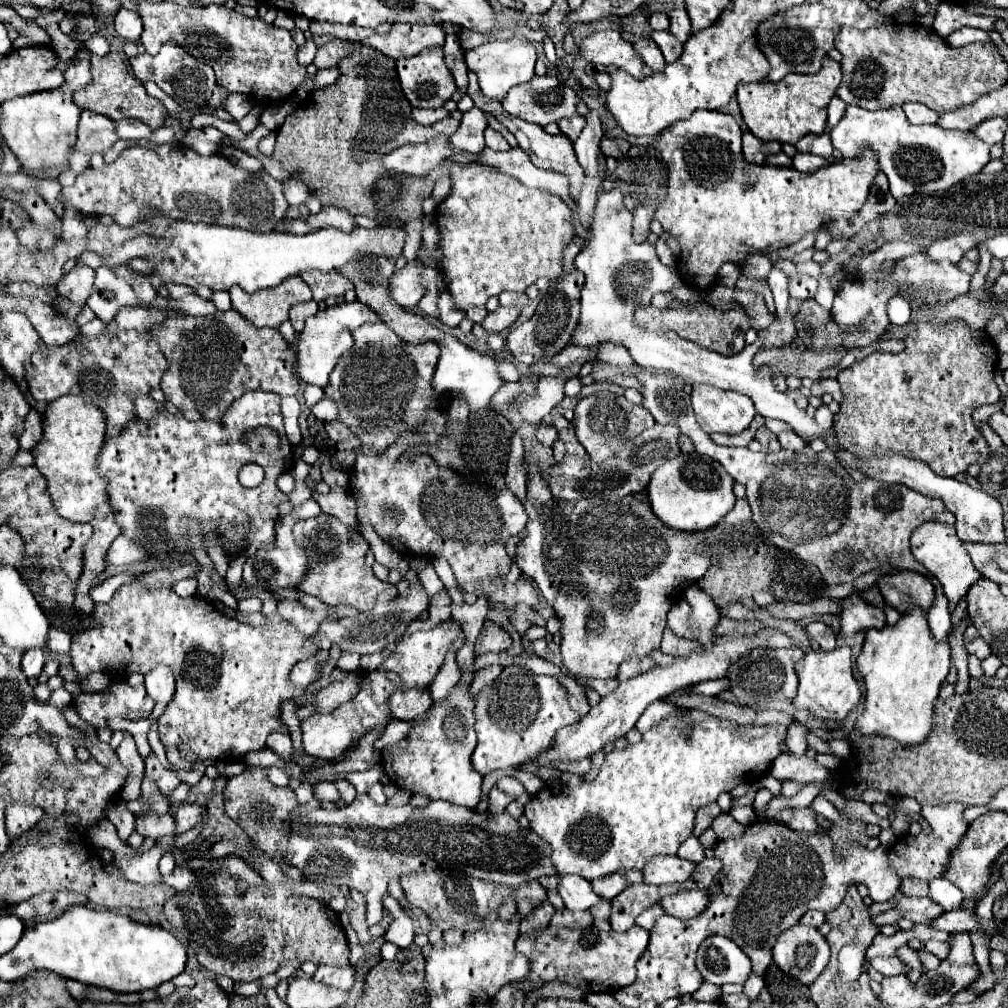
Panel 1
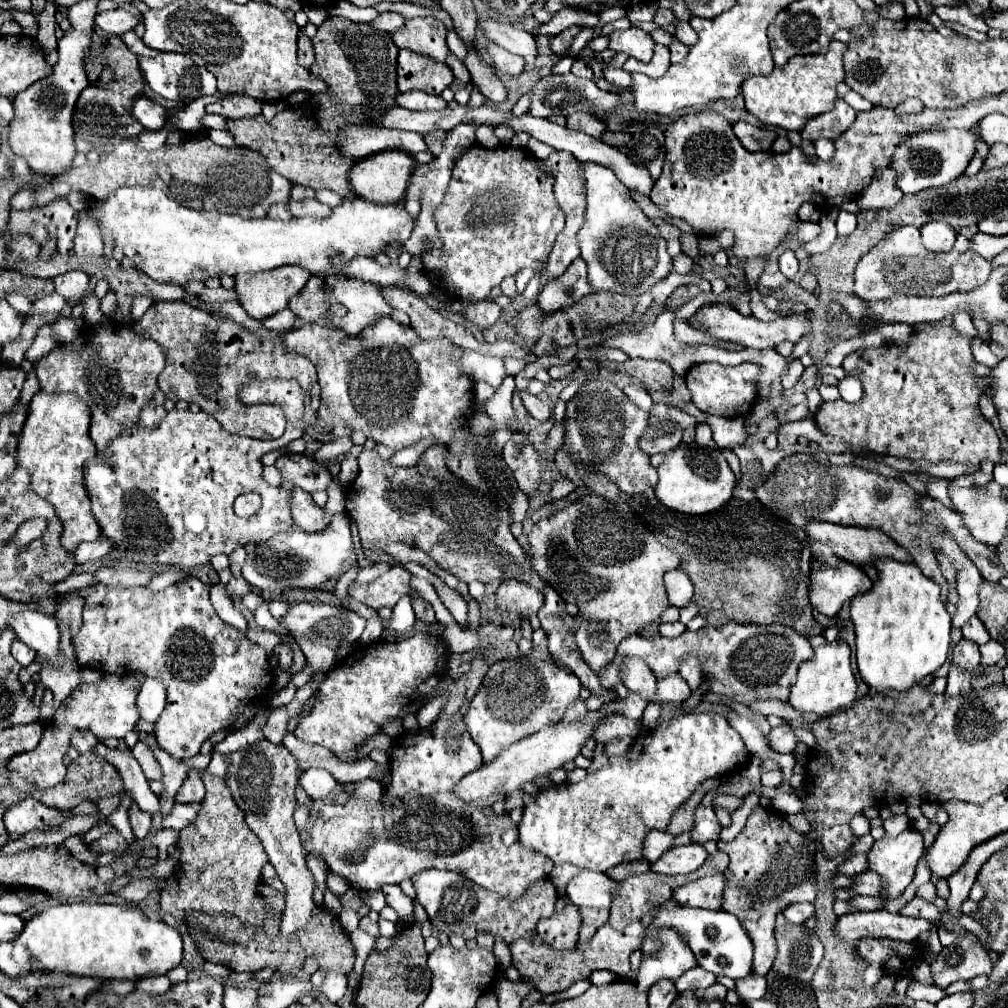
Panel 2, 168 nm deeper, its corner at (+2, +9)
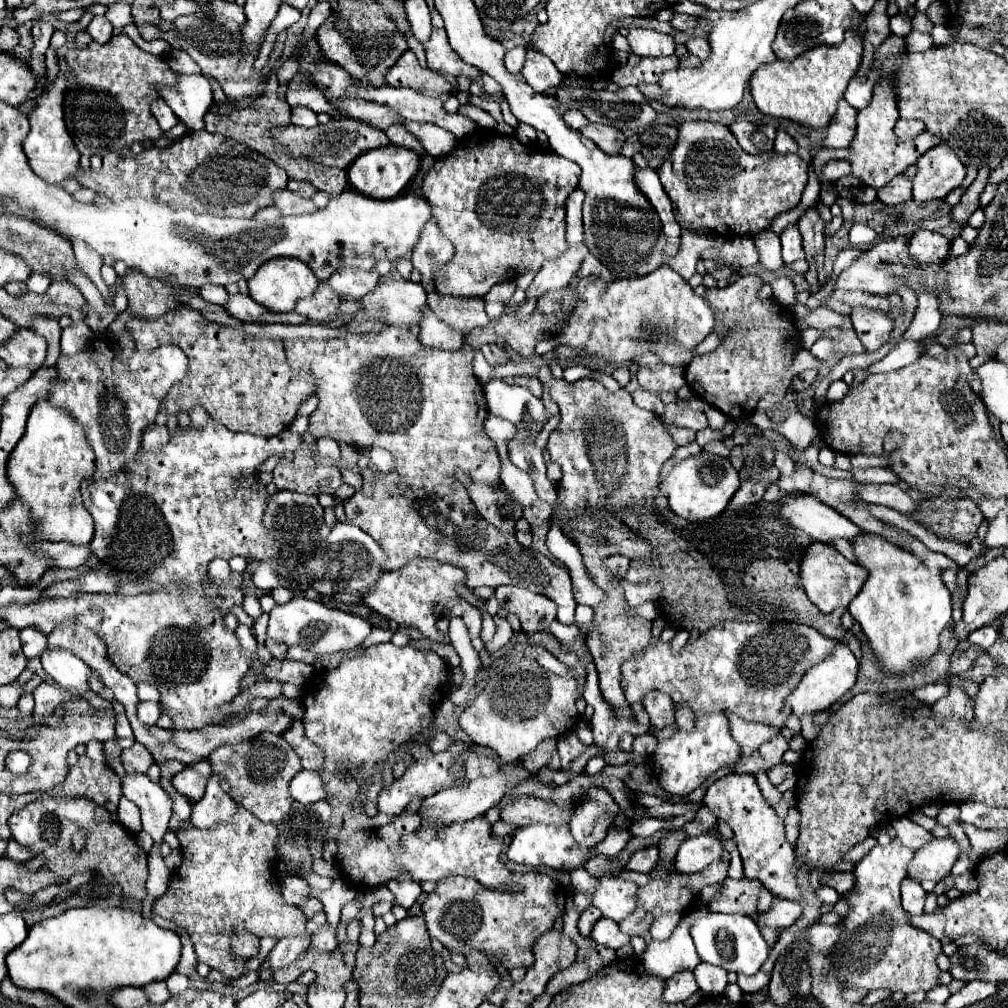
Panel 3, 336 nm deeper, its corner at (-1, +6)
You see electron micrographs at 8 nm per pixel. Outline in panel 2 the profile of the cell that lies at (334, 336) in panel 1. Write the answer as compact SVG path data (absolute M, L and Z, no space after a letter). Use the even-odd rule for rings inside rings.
M340 278L338 284L328 294L328 304L344 304L348 312L336 316L328 310L328 318L334 320L336 328L346 330L350 336L358 336L366 326L374 324L384 316L392 316L394 308L382 296L382 286L374 282L360 282L350 278Z

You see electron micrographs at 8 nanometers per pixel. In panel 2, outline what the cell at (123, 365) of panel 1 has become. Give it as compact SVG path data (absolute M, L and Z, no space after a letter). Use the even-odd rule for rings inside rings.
M110 324L106 328L96 330L94 334L100 334L100 336L88 336L88 338L74 340L70 344L58 344L36 368L36 374L40 380L42 392L74 392L90 406L92 410L90 438L96 444L98 454L104 454L112 438L116 438L126 428L132 428L138 424L142 408L152 400L154 390L158 388L158 376L166 366L166 354L154 340L138 338L138 334L128 326Z

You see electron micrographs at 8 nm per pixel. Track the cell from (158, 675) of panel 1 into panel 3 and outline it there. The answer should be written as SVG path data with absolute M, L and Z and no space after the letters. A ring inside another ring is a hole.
M141 701L137 707L137 715L143 723L147 725L155 725L157 719L161 717L161 707L157 701Z

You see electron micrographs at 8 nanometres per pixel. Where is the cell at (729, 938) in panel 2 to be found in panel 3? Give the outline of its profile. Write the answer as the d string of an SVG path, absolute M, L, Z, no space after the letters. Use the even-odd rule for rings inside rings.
M707 913L695 919L691 925L691 937L697 947L701 961L723 967L725 971L755 975L769 955L769 945L759 933L755 921L747 915L725 915L725 913Z

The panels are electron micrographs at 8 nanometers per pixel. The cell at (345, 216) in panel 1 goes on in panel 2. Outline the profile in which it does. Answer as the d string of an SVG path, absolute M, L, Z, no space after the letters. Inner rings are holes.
M306 198L306 200L290 200L288 202L288 210L292 216L300 218L300 216L314 216L314 218L324 218L330 214L330 208L322 202L318 202L316 198Z

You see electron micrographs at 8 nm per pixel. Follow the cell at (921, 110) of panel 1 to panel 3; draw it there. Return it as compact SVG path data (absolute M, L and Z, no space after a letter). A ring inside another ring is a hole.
M899 119L895 125L895 135L901 139L909 139L913 135L919 135L921 131L925 131L925 125L923 125L923 121L915 121L915 119L911 119L911 121Z

